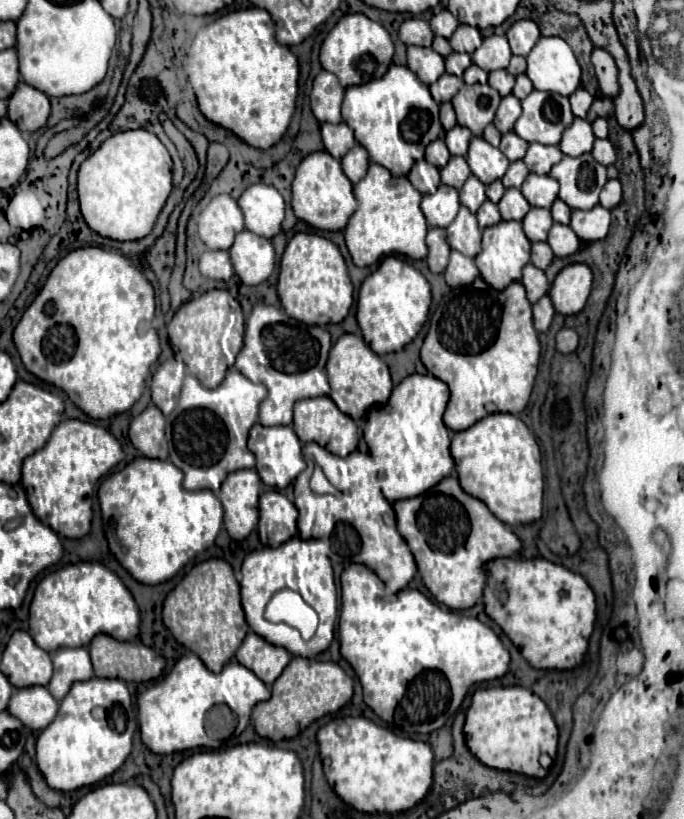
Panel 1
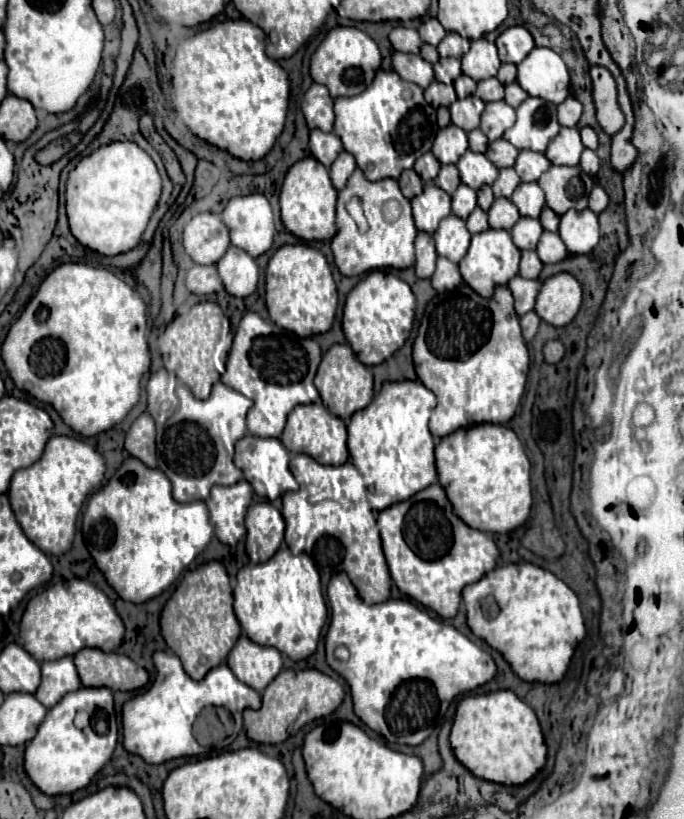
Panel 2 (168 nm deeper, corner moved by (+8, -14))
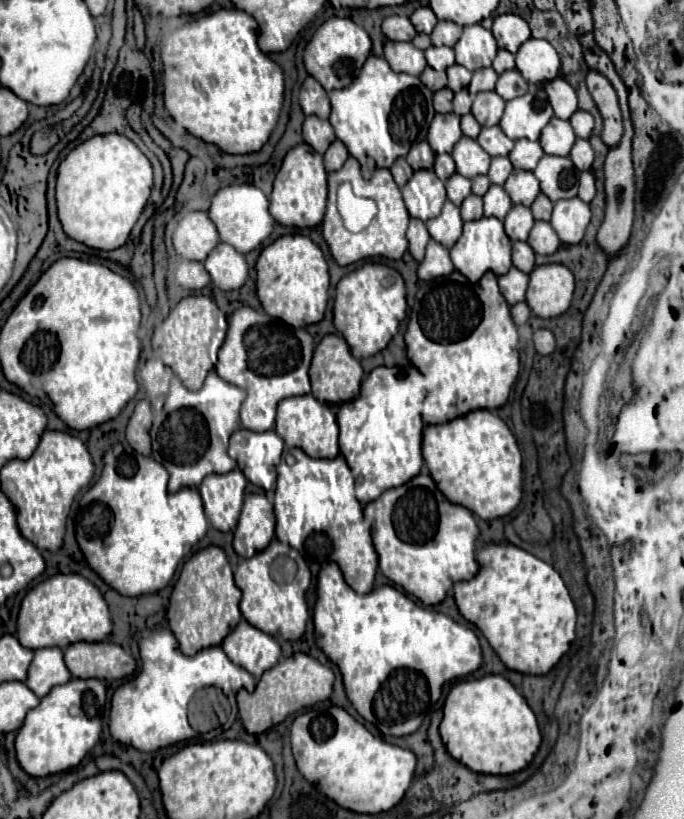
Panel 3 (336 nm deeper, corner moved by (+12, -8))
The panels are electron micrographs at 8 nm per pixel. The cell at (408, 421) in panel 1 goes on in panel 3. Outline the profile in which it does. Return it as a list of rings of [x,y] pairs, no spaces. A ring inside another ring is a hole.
[[[381,366],[363,380],[361,394],[355,400],[339,406],[339,450],[353,472],[361,504],[377,500],[389,488],[407,484],[411,476],[419,476],[425,464],[421,454],[421,404],[425,394],[425,378],[415,366]]]

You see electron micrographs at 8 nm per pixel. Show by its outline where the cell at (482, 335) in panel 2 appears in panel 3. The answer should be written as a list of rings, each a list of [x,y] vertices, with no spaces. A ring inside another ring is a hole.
[[[451,272],[445,278],[425,282],[411,308],[409,326],[405,332],[407,356],[419,372],[423,372],[429,390],[423,402],[423,420],[427,424],[445,424],[471,410],[497,410],[507,404],[511,388],[519,376],[519,348],[517,326],[511,320],[511,308],[497,286],[497,276],[487,272],[479,284],[471,284],[461,272]]]

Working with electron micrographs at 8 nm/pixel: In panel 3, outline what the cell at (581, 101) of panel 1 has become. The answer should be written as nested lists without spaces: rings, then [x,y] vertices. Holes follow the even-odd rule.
[[[555,78],[553,82],[549,82],[545,86],[545,92],[549,96],[553,110],[555,110],[555,116],[561,120],[569,120],[573,116],[573,112],[577,110],[575,90],[563,78]]]

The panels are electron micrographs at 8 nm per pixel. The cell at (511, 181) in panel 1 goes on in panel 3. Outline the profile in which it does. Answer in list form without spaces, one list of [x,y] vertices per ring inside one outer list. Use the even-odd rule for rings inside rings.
[[[499,156],[499,158],[493,158],[491,168],[489,168],[489,172],[487,172],[487,178],[489,178],[493,184],[503,186],[511,172],[513,172],[513,164],[511,164],[511,160],[505,158],[505,156]]]

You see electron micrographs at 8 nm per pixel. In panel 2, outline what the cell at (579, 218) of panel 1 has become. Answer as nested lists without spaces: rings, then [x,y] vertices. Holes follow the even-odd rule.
[[[589,208],[581,212],[567,210],[559,222],[559,236],[569,254],[589,254],[599,242],[597,214]]]

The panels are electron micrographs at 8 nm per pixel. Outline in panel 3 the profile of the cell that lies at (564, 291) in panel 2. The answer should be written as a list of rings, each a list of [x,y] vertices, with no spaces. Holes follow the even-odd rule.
[[[545,264],[537,266],[529,274],[527,304],[541,318],[553,318],[563,314],[573,298],[575,280],[567,266]]]

